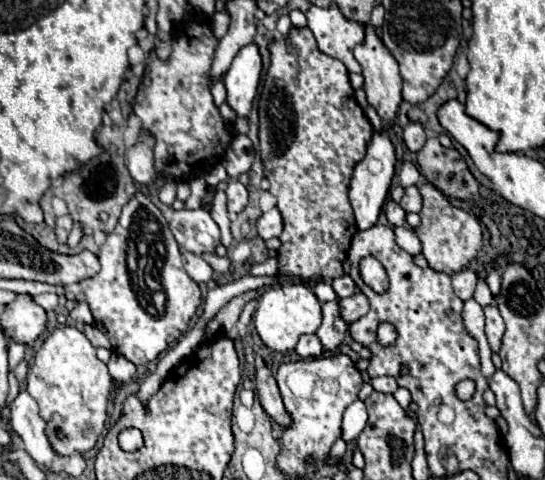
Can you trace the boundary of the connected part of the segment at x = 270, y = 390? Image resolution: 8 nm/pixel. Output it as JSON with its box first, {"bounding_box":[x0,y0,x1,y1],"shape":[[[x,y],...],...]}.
{"bounding_box":[254,366,290,428],"shape":[[[268,366],[254,368],[254,382],[256,382],[258,398],[260,398],[262,408],[266,410],[266,414],[272,416],[282,428],[290,426],[290,416],[284,410],[282,396],[278,392],[278,386],[276,386],[276,380],[274,380],[272,370]]]}

